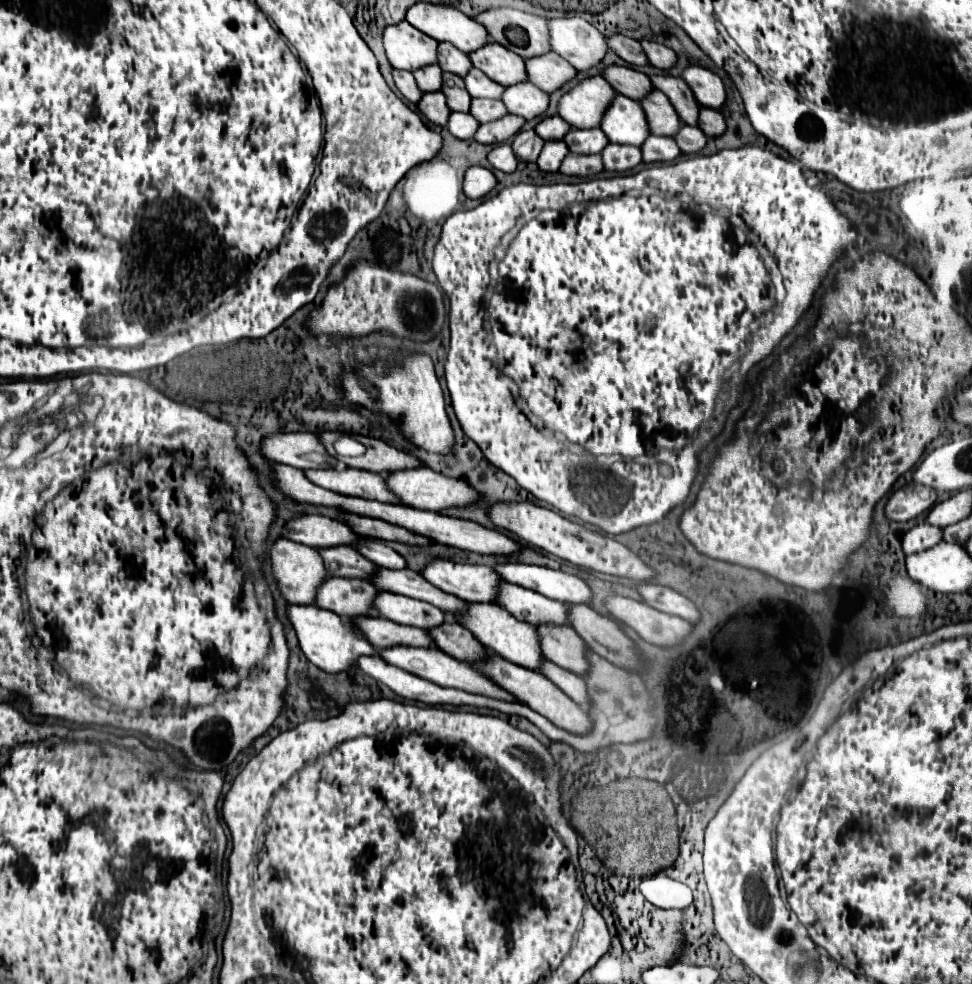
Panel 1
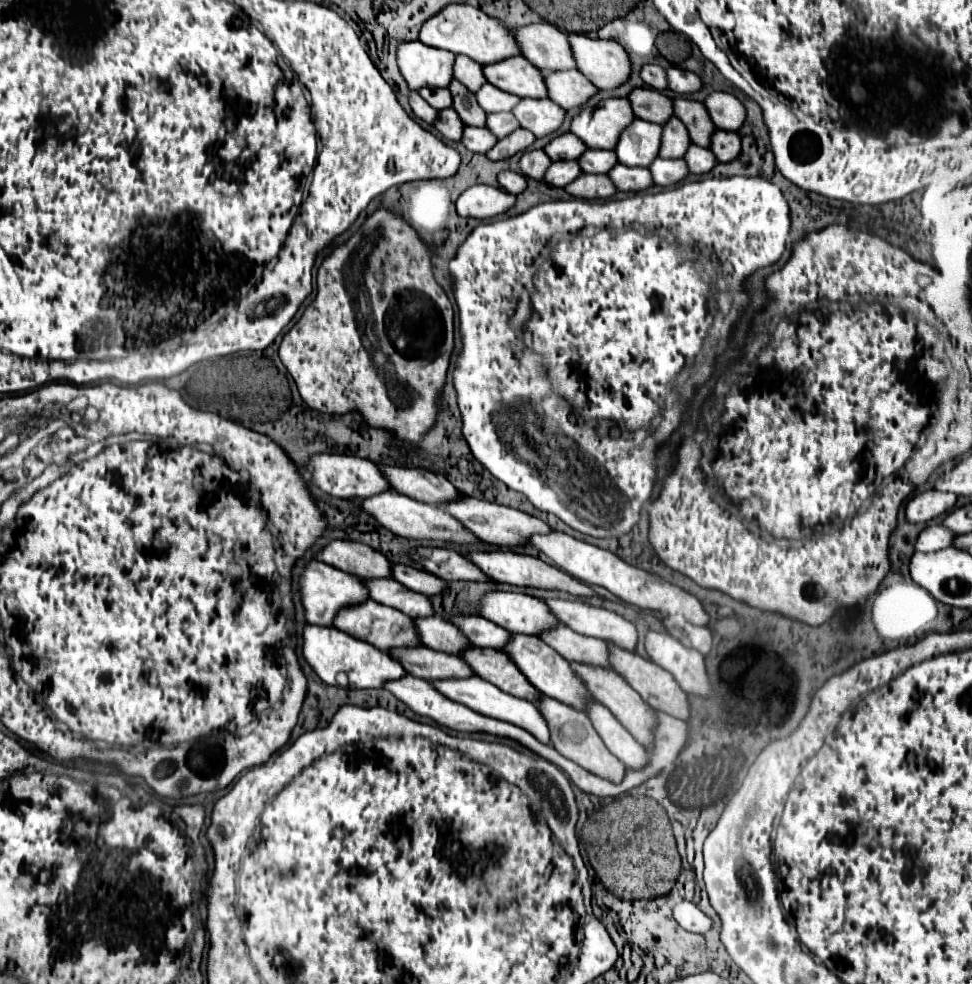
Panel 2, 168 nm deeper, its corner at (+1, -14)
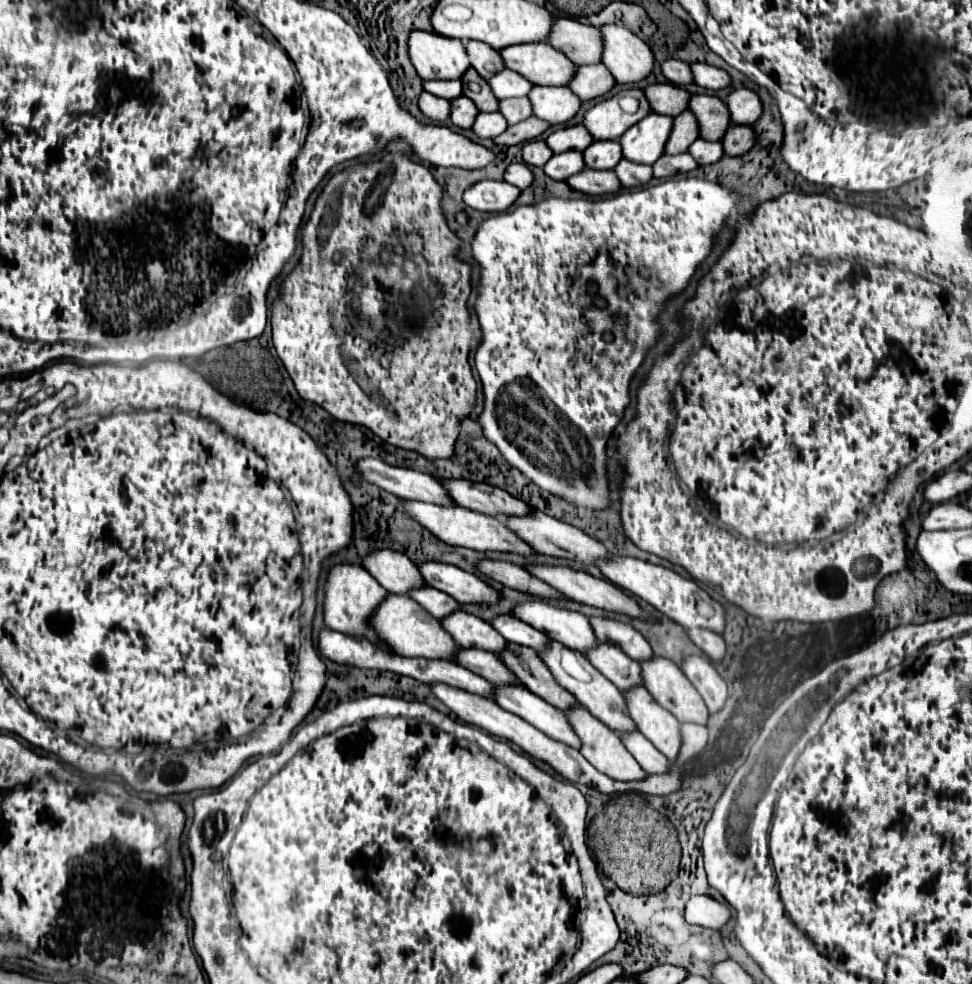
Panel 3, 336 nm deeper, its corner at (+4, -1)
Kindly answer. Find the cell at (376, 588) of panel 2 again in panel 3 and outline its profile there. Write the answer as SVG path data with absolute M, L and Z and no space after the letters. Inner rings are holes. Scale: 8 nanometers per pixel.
M428 585L410 589L410 591L408 591L408 597L410 597L410 599L416 599L416 603L422 605L422 607L424 607L428 613L432 613L436 619L446 617L446 613L452 613L452 611L458 609L458 603L456 603L450 595L446 595L446 593L438 591L438 589L434 589L434 587L428 587Z

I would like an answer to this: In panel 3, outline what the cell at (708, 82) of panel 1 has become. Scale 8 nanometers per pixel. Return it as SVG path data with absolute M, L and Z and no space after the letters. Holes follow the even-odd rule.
M732 89L726 97L726 105L732 123L740 123L740 125L752 125L762 113L760 99L750 89Z

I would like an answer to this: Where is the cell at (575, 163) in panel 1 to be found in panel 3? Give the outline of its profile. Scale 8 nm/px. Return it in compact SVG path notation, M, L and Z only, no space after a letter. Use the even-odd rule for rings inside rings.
M582 169L580 173L566 179L566 183L586 195L600 195L600 193L616 193L620 189L620 181L614 171L596 171L596 169Z

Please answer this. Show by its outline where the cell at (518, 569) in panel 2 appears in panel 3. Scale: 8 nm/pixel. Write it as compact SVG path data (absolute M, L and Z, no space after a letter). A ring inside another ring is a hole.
M532 563L532 565L526 565L524 567L528 573L532 573L532 577L538 577L540 581L552 585L556 591L564 593L566 597L574 599L574 601L580 601L580 603L586 603L586 605L592 605L592 607L600 607L600 609L606 609L606 611L614 611L614 613L626 613L630 617L640 617L640 619L650 619L648 613L644 613L638 603L628 597L620 587L612 585L610 581L604 581L604 579L598 579L586 571L574 571L570 567L562 567L562 565L542 565L542 563Z

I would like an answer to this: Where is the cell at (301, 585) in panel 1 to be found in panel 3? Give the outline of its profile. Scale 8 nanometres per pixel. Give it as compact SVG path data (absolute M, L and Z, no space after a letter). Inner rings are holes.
M332 565L324 585L324 623L328 629L362 635L372 643L380 645L380 641L376 641L376 637L372 635L372 629L366 625L366 619L386 595L388 591L384 591L384 587L378 585L376 579L362 565Z

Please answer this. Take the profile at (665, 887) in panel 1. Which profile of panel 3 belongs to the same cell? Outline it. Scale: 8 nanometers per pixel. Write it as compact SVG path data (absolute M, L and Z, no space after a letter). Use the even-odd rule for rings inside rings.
M694 895L686 903L686 921L692 923L692 925L722 929L722 925L728 919L730 919L728 907L714 901L708 895Z

